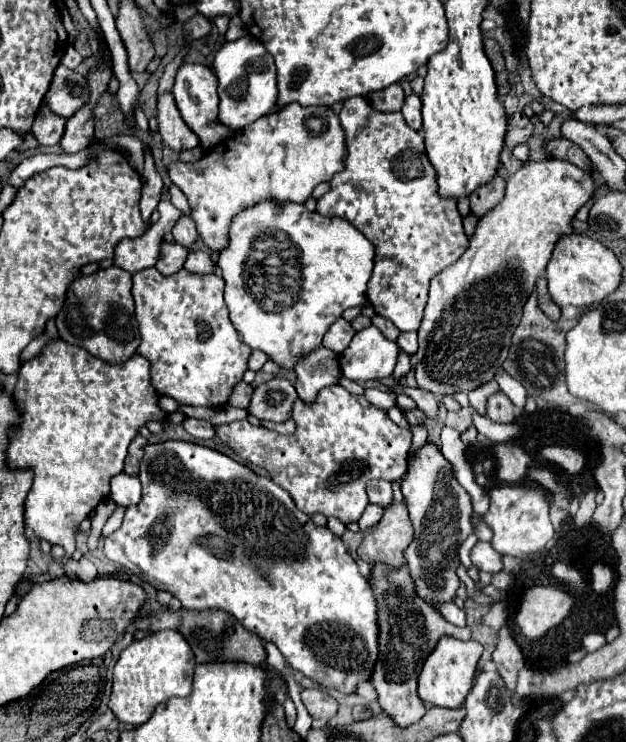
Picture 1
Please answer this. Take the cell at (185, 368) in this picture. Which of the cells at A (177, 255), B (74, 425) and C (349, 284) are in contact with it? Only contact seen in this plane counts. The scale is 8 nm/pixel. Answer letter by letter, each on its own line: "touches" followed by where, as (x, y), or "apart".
A: touches (167, 274)
B: touches (149, 372)
C: touches (229, 314)

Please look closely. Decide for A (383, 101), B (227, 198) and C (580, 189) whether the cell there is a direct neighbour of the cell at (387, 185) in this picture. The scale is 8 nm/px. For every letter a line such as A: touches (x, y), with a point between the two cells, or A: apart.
A: touches (379, 110)
B: touches (344, 147)
C: touches (434, 276)

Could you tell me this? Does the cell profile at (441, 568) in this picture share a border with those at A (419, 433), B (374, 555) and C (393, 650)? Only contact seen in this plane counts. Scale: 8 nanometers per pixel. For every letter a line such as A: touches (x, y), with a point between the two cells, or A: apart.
A: touches (419, 448)
B: touches (412, 532)
C: touches (415, 590)

